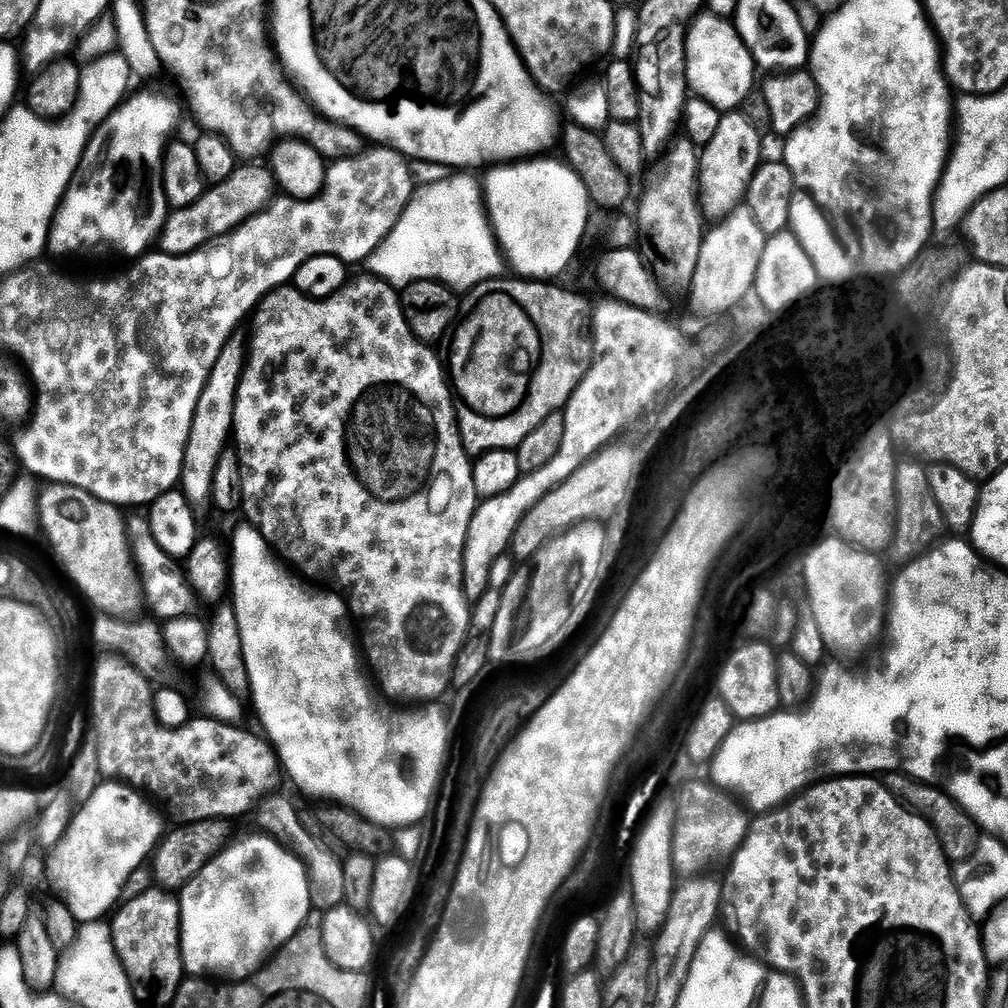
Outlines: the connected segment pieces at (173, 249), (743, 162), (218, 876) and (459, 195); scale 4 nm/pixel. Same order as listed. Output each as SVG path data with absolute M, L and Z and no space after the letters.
M237 167L235 172L230 174L230 178L213 183L211 187L205 191L202 198L198 198L190 206L185 208L177 208L169 215L164 222L164 231L158 237L158 248L165 256L185 256L191 252L197 252L199 248L203 248L205 244L211 244L216 237L224 236L240 224L245 224L251 216L256 216L259 212L263 212L274 199L274 181L272 173L267 167L264 168L244 168Z
M728 110L718 122L718 130L708 144L703 145L700 159L700 191L705 213L727 214L747 197L748 187L760 167L760 132L744 110Z
M271 835L264 836L248 836L245 840L237 839L235 842L229 843L228 847L211 860L209 864L200 871L197 876L179 893L180 902L180 941L182 942L182 958L184 959L184 970L189 977L192 978L223 978L228 982L239 982L248 979L253 975L254 970L259 970L268 963L270 955L275 953L290 938L294 938L294 934L299 928L303 928L309 923L312 910L314 911L313 882L310 879L309 869L306 867L305 861L296 854L296 852L283 848L279 839L273 838Z
M448 174L437 184L428 184L417 191L391 234L375 248L366 261L373 277L385 280L397 290L404 290L417 280L435 280L453 290L471 290L488 280L503 277L506 261L496 243L496 233L486 215L482 184L472 174Z

